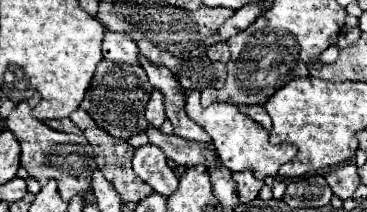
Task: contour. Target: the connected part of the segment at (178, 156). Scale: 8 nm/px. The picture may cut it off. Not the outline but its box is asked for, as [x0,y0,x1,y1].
[148,128,220,168]

